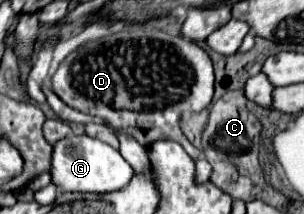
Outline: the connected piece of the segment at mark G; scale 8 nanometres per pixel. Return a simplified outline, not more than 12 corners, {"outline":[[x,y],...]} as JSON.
{"outline":[[68,135],[52,151],[52,183],[112,193],[132,167],[110,145]]}

